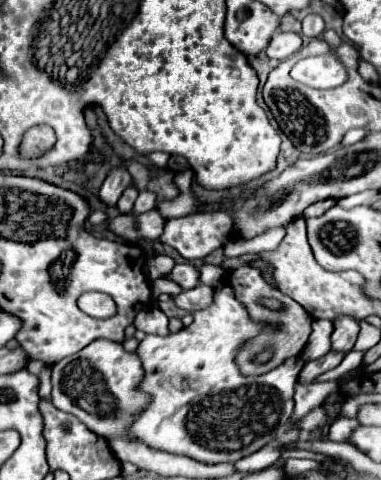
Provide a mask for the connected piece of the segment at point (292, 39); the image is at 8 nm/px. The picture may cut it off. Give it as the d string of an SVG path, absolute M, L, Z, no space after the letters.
M280 31L280 33L272 35L272 39L270 39L268 47L266 47L266 53L272 59L286 59L292 53L296 53L300 47L302 47L302 37L298 33Z

